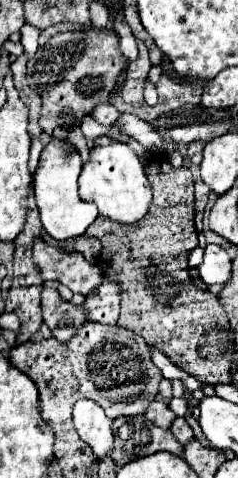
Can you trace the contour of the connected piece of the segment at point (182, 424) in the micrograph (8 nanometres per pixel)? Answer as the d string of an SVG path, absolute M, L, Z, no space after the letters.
M178 417L178 419L172 423L172 429L170 429L170 431L174 433L174 437L184 446L188 444L188 441L194 439L192 427L190 427L190 425L186 423L186 419L182 419L182 417Z

